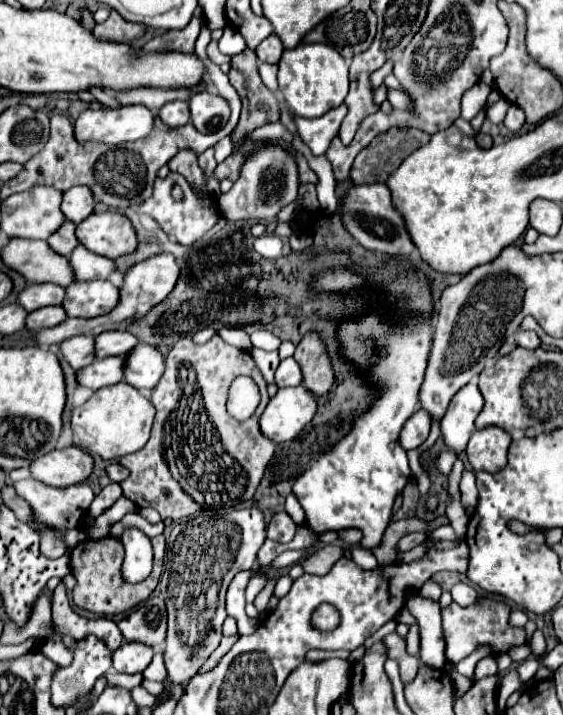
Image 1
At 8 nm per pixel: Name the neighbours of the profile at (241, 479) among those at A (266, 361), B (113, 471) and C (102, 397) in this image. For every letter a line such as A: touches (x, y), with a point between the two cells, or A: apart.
A: touches (255, 363)
B: touches (125, 468)
C: touches (149, 435)

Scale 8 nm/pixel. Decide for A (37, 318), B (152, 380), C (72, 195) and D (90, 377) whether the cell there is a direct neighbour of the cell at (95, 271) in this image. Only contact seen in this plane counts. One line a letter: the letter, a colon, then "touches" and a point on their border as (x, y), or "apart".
A: apart
B: apart
C: apart
D: apart

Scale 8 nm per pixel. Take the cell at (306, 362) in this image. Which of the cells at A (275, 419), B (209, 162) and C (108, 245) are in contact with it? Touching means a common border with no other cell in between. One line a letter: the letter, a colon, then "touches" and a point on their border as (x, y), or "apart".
A: touches (309, 390)
B: apart
C: apart

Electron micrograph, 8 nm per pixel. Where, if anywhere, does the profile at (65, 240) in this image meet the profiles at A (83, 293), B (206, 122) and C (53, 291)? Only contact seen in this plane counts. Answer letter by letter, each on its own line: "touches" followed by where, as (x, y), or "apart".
A: apart
B: apart
C: apart

